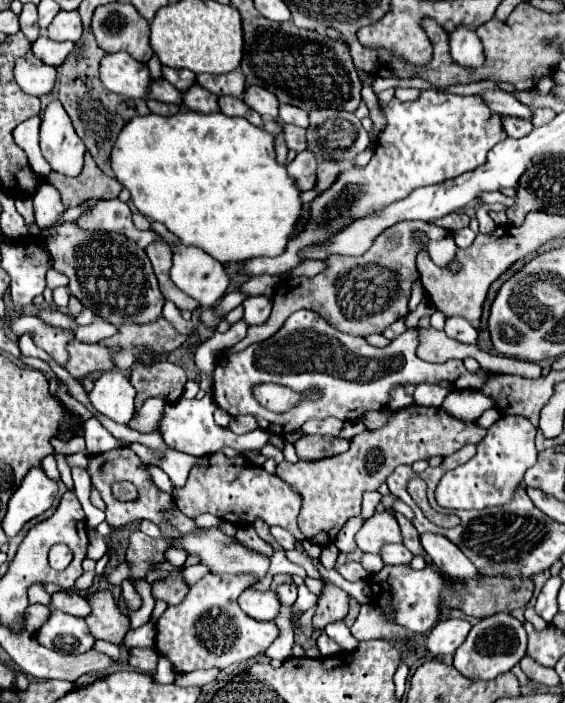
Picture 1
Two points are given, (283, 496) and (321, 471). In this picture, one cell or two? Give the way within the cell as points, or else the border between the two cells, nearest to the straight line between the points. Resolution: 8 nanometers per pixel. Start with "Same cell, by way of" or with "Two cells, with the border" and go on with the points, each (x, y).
Two cells, with the border (276, 474), (276, 476), (279, 477), (279, 479), (282, 479), (283, 481), (285, 481), (285, 483), (288, 483), (291, 486)

